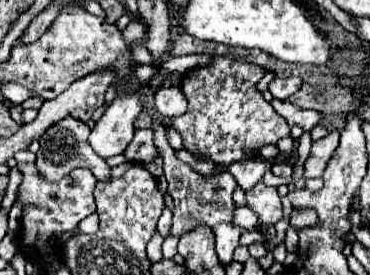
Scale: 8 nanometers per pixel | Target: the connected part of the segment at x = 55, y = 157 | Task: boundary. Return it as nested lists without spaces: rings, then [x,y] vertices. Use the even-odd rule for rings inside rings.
[[[65,117],[65,121],[59,121],[59,125],[51,125],[51,129],[47,129],[47,133],[43,133],[43,137],[39,139],[41,149],[37,151],[37,169],[39,169],[41,177],[45,181],[59,181],[65,175],[69,175],[73,169],[85,167],[85,169],[91,169],[91,173],[97,179],[107,181],[111,177],[111,167],[105,163],[103,157],[99,157],[91,149],[89,133],[91,133],[91,129],[87,127],[87,123],[79,121],[75,117]]]

